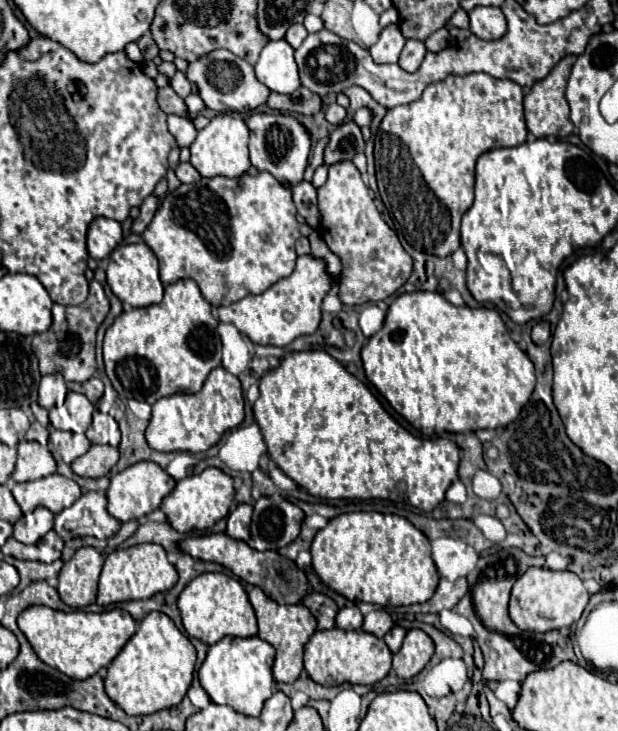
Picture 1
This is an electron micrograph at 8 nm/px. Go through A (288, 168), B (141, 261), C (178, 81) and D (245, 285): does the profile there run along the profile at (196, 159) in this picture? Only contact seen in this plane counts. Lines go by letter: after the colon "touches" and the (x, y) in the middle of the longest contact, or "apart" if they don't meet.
A: touches (248, 140)
B: apart
C: apart
D: touches (224, 176)

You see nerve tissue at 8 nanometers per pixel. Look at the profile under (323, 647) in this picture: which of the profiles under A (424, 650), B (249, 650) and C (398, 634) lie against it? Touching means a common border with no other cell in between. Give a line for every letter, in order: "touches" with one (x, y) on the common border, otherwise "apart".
A: touches (392, 661)
B: apart
C: touches (387, 646)

